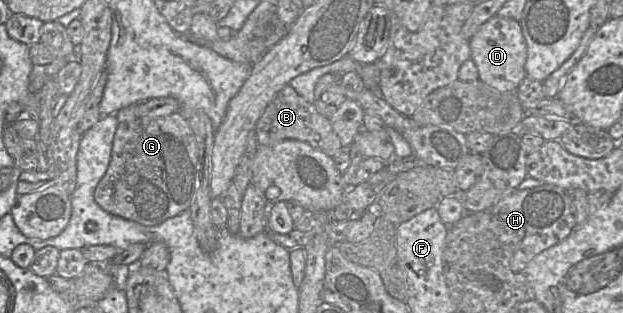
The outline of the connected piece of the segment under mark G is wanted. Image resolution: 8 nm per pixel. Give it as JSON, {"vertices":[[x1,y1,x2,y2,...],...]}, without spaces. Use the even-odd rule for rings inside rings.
{"vertices":[[181,109,166,116,119,123,106,173,94,191,95,202,106,212,156,226,187,211,199,186,199,147]]}

